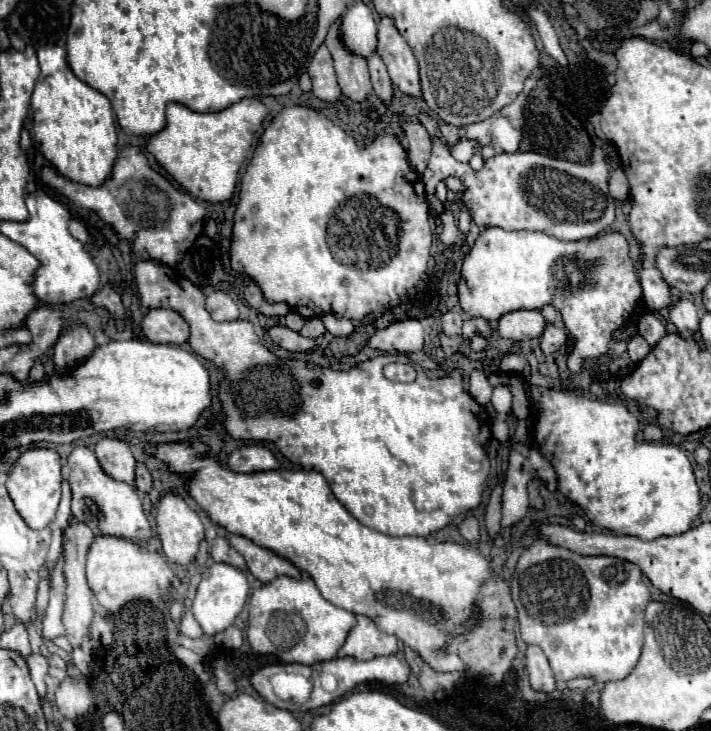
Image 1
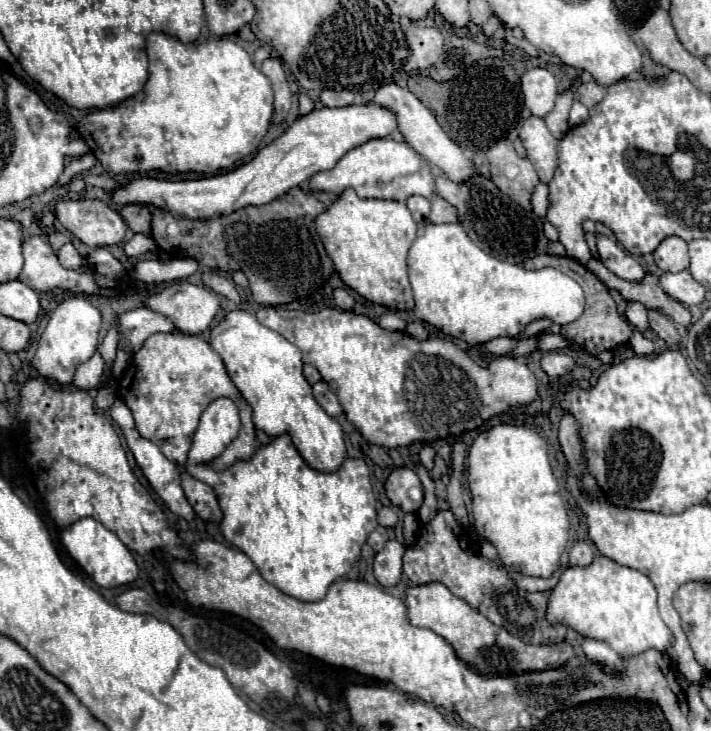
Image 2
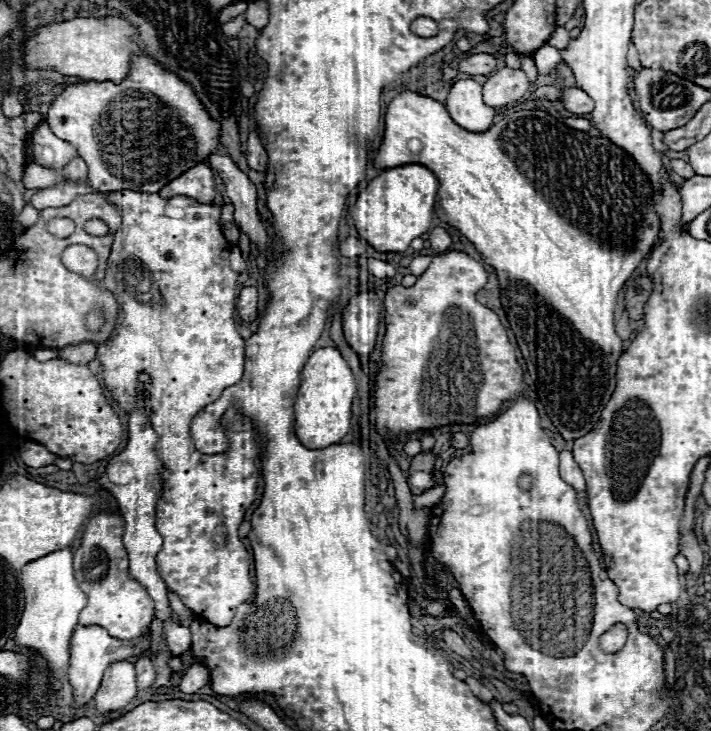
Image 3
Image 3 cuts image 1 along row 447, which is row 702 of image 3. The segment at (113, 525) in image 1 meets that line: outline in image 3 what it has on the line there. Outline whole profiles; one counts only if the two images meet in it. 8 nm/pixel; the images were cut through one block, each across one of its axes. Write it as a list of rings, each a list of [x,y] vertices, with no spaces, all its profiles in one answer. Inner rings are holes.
[[[78,624],[70,638],[70,666],[68,666],[68,682],[74,688],[74,700],[78,704],[90,702],[102,682],[102,674],[108,668],[108,664],[116,662],[116,660],[126,660],[130,656],[140,656],[142,652],[146,652],[150,648],[150,640],[152,640],[152,634],[140,636],[140,640],[130,640],[130,642],[116,640],[116,638],[108,636],[108,632],[96,624],[90,624],[90,626]]]

